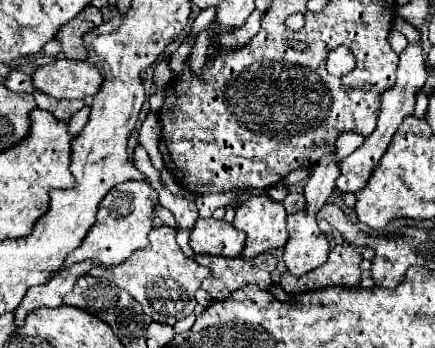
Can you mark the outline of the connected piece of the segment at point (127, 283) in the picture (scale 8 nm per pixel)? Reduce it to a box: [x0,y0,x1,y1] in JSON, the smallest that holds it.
[107,227,211,325]

